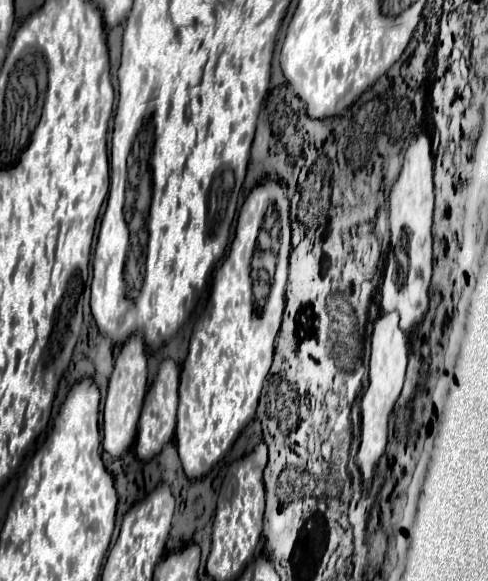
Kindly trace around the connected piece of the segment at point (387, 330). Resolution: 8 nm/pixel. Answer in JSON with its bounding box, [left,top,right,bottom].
[357,313,409,489]

